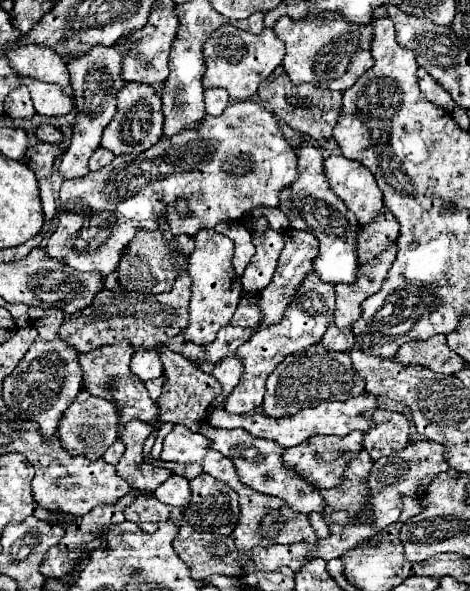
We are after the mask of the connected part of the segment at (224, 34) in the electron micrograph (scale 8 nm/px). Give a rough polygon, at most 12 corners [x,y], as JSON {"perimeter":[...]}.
{"perimeter":[[226,24],[206,40],[204,88],[248,100],[282,64],[272,28]]}

